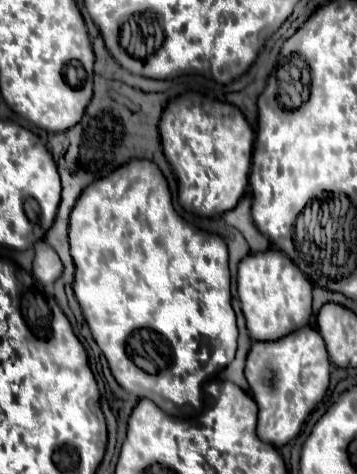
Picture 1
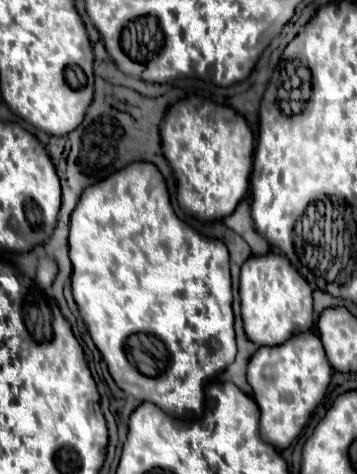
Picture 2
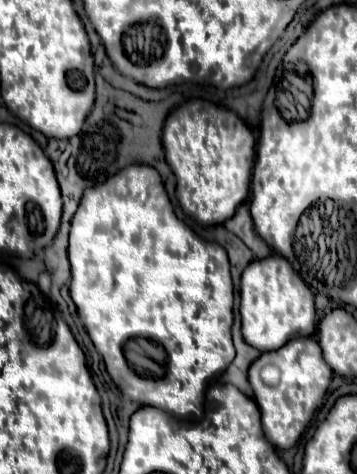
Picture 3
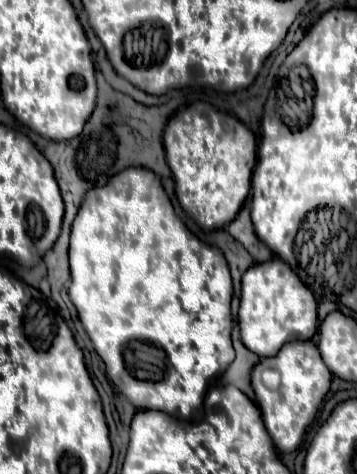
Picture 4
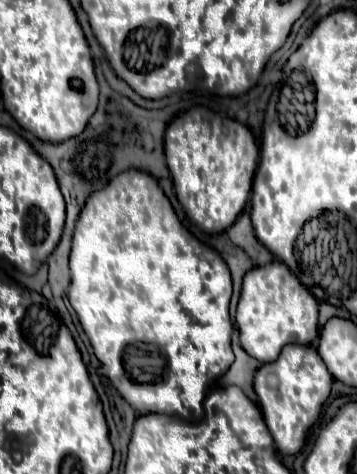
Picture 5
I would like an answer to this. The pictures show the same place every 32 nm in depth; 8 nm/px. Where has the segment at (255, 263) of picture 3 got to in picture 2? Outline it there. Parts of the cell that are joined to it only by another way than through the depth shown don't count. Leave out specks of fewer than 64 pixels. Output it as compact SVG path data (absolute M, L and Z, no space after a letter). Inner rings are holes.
M284 254L250 256L240 268L240 304L248 340L256 346L282 344L286 338L312 330L312 288Z

